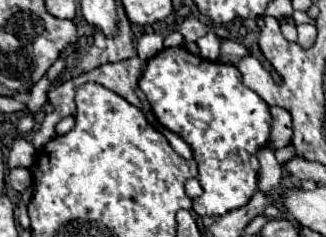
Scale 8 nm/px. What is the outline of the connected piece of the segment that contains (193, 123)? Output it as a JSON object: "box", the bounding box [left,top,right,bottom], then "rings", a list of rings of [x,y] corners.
{"box":[139,45,271,217],"rings":[[[181,45],[165,47],[147,61],[143,75],[139,79],[139,89],[147,95],[157,121],[169,131],[177,133],[181,139],[185,139],[185,143],[193,149],[199,167],[199,181],[203,185],[203,195],[193,201],[193,211],[201,217],[217,217],[247,205],[253,193],[257,191],[257,151],[269,143],[271,113],[269,105],[241,81],[239,69],[231,63],[209,61],[199,55],[193,55],[189,49]]]}

